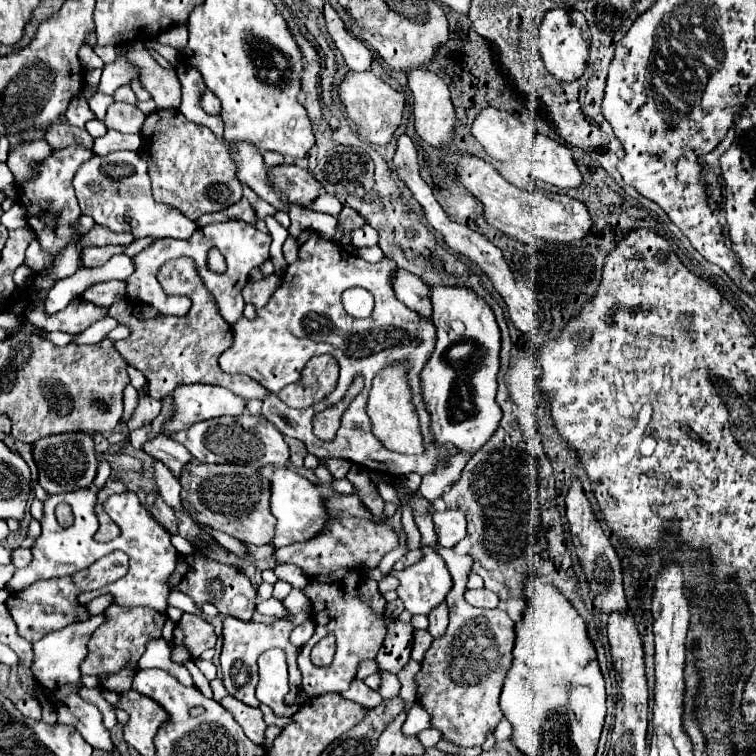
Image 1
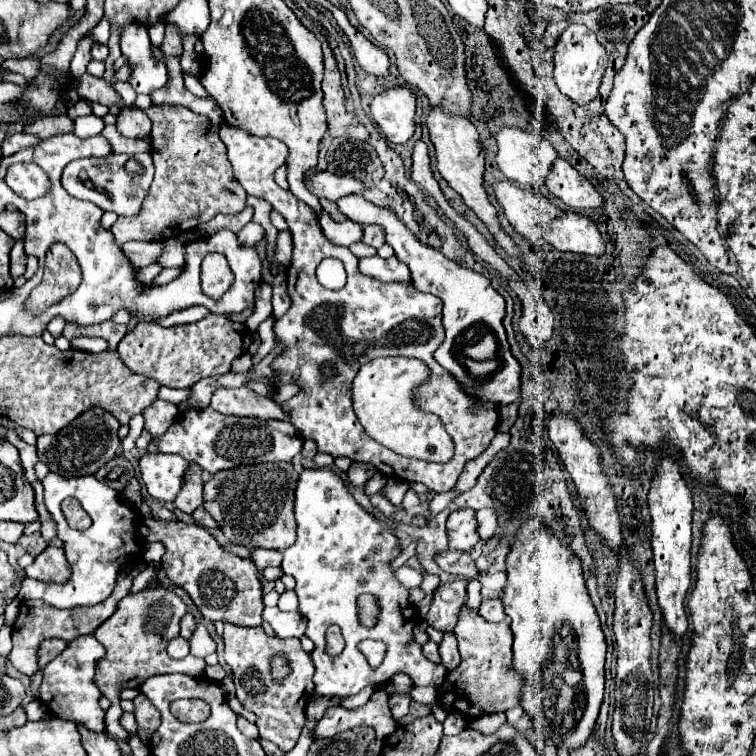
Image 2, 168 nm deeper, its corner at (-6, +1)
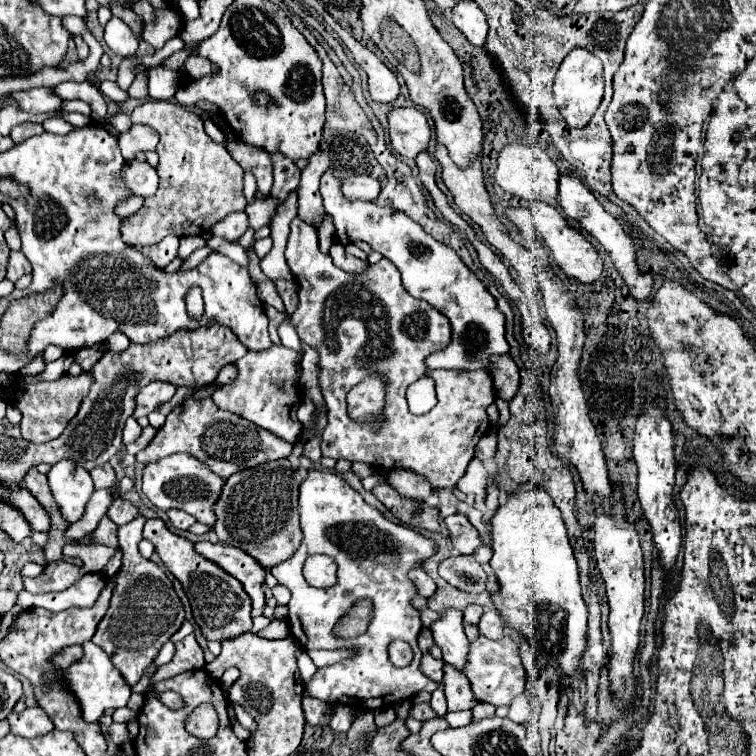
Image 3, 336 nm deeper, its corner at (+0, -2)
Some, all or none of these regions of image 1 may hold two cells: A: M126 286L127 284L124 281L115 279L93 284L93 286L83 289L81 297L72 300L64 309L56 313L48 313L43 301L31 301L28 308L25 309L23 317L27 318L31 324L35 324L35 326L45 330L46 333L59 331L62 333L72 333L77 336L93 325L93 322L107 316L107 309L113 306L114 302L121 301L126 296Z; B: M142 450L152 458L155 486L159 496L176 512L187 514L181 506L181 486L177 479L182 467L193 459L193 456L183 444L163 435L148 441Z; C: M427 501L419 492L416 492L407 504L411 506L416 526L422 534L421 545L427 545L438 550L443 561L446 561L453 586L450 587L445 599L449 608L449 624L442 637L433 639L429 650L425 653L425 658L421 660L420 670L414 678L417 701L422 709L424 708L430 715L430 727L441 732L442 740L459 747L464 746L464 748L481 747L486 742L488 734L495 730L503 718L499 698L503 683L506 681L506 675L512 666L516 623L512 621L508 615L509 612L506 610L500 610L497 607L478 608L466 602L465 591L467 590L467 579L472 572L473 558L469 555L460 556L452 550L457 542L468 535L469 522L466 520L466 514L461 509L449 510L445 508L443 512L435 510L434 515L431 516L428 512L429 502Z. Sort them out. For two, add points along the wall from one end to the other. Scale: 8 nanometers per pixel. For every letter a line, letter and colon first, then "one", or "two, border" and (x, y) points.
A: two, border (80, 298), (91, 301), (96, 305), (101, 305), (106, 309)
B: two, border (152, 459), (159, 459), (176, 479)
C: two, border (433, 516), (432, 523), (436, 541), (440, 545), (451, 549)

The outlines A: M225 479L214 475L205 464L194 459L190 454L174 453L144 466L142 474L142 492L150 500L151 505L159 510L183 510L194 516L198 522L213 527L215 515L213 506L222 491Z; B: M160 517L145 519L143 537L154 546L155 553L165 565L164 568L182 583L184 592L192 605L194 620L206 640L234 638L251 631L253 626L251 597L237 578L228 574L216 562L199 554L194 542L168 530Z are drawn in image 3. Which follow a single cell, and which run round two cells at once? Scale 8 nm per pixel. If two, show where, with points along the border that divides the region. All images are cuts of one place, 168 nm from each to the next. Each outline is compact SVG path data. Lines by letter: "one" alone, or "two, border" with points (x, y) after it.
A: one
B: one

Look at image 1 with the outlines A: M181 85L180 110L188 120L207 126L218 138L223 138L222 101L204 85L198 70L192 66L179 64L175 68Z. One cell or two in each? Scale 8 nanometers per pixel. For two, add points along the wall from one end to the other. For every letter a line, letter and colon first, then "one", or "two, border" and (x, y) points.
A: two, border (206, 88), (200, 94), (200, 105), (208, 113), (217, 114), (220, 117)

